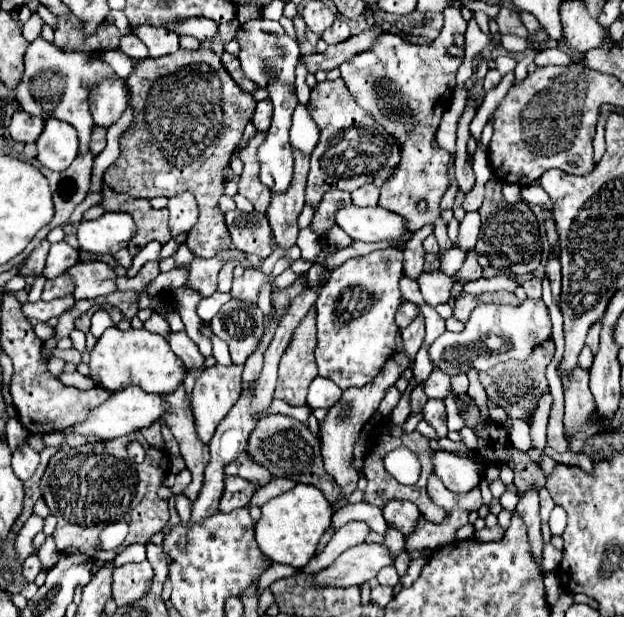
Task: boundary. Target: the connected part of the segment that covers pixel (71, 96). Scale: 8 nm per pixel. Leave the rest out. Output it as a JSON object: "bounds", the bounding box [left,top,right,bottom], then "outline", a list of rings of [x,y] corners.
{"bounds":[16,37,116,151],"outline":[[[42,37],[34,39],[24,55],[24,73],[22,81],[16,87],[16,101],[22,111],[50,119],[52,115],[60,121],[70,123],[80,137],[80,151],[88,151],[88,135],[92,133],[92,115],[88,111],[88,95],[94,85],[104,79],[116,79],[114,69],[98,59],[94,53],[74,53],[56,47],[54,43],[44,41]]]}

